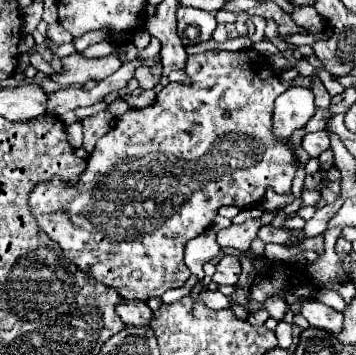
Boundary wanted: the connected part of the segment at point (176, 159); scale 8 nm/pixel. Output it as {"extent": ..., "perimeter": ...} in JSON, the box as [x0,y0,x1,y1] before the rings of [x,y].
{"extent":[30,50,311,302],"perimeter":[[[212,50],[212,52],[194,54],[194,56],[188,56],[188,64],[186,64],[184,70],[192,78],[192,86],[170,82],[168,86],[162,88],[162,92],[156,94],[154,104],[150,104],[146,108],[140,108],[140,110],[130,108],[122,116],[116,118],[114,128],[98,140],[90,160],[88,160],[88,168],[84,170],[84,174],[80,176],[80,182],[76,186],[68,186],[60,180],[52,180],[48,184],[38,184],[30,194],[32,214],[36,216],[40,228],[54,242],[60,244],[66,258],[70,262],[74,262],[80,270],[84,270],[92,280],[98,280],[106,286],[116,288],[124,296],[124,300],[132,300],[132,302],[146,302],[148,298],[160,298],[166,290],[184,286],[184,282],[190,278],[190,270],[184,264],[184,246],[186,246],[188,240],[200,236],[202,232],[206,232],[210,228],[218,208],[222,208],[226,204],[234,204],[238,208],[244,208],[252,202],[260,202],[264,198],[266,190],[270,190],[270,188],[276,194],[290,194],[292,178],[294,178],[294,172],[296,172],[296,164],[294,164],[294,158],[292,158],[292,152],[290,152],[288,144],[280,144],[278,140],[272,140],[272,108],[274,108],[274,100],[286,88],[291,86],[311,88],[311,78],[309,76],[298,75],[290,82],[282,82],[280,76],[274,72],[272,64],[268,62],[268,66],[266,66],[264,62],[252,60],[250,50],[236,50],[236,52]]]}

